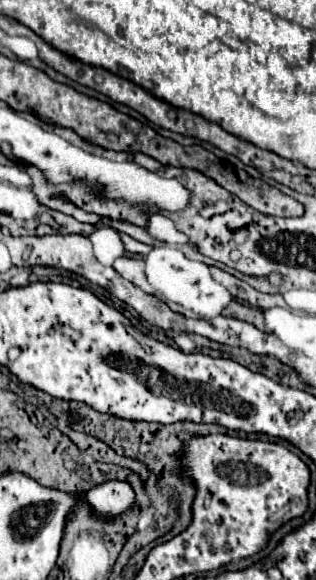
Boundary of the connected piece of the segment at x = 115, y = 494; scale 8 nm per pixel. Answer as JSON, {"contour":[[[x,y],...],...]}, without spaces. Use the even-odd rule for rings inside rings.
{"contour":[[[107,481],[89,489],[87,493],[83,493],[83,497],[103,519],[117,517],[123,511],[131,509],[135,503],[135,493],[127,481]]]}

